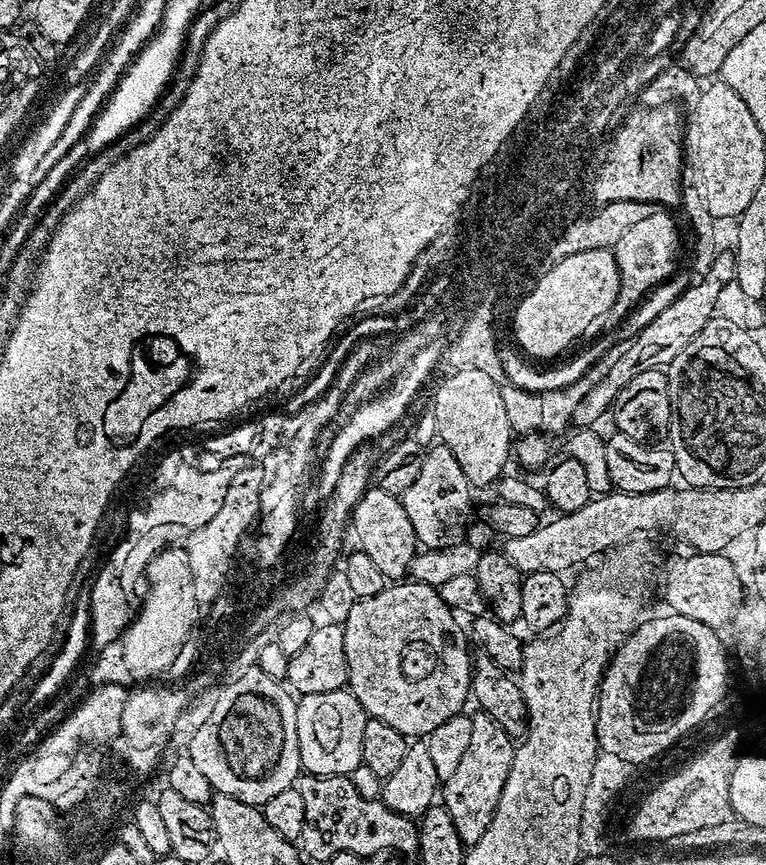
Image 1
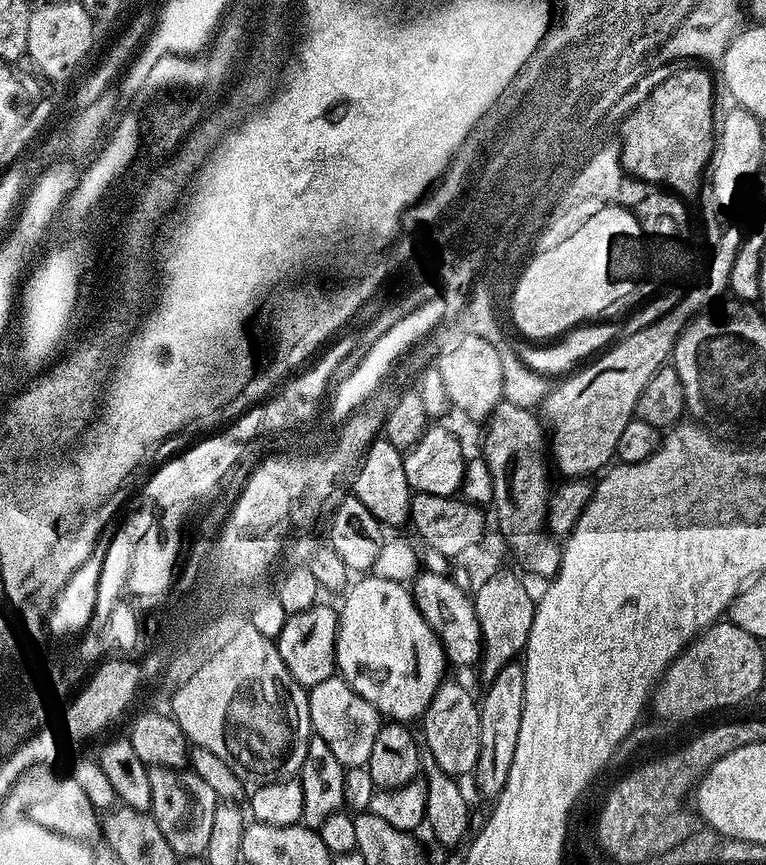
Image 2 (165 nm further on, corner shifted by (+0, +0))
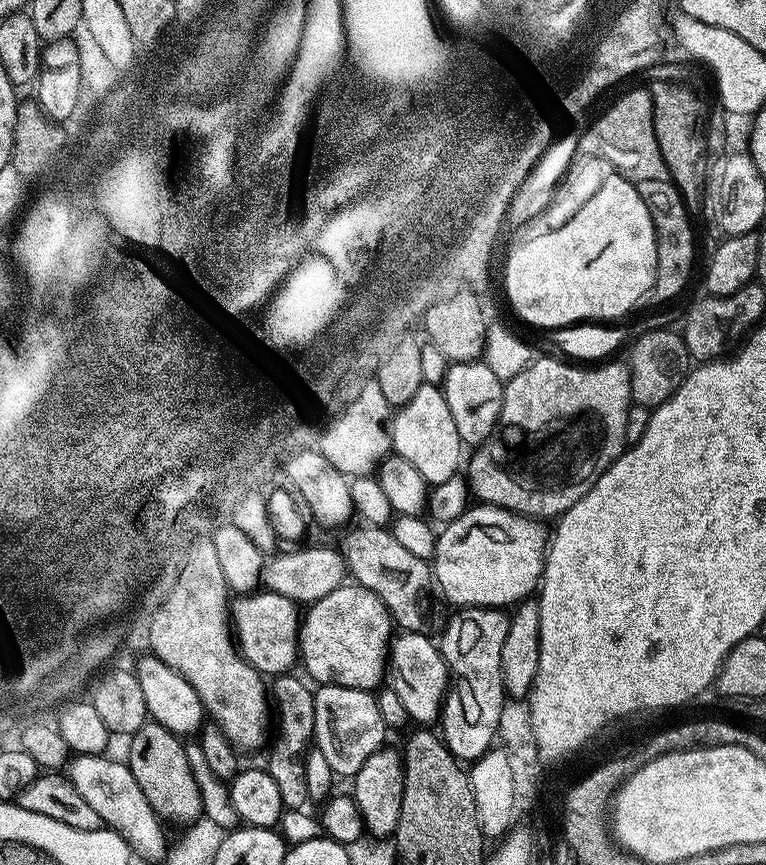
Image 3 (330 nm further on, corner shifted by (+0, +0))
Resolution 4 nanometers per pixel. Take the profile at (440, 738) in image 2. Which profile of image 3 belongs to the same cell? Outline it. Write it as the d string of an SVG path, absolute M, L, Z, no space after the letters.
M404 630L399 633L399 636L393 641L393 644L391 645L391 648L390 648L390 664L391 664L391 667L393 666L396 667L396 677L393 678L392 682L390 680L390 688L393 691L395 691L398 698L401 699L402 705L406 708L406 710L408 711L409 717L411 717L413 721L416 722L417 720L417 722L420 723L418 724L420 726L432 726L432 723L434 723L436 719L437 719L436 723L441 719L442 709L445 707L445 704L446 704L446 699L444 700L444 695L447 694L448 688L450 692L450 673L448 670L448 664L444 660L444 655L441 654L439 647L437 647L437 645L434 643L434 640L431 640L431 638L428 637L428 634L425 634L424 632L410 632L410 631Z

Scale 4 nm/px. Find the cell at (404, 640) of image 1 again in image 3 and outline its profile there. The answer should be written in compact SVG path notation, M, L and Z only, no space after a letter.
M345 582L307 610L309 612L303 617L300 628L299 653L302 655L302 668L304 664L305 670L316 679L315 683L365 690L379 689L384 684L384 664L386 668L390 660L390 641L394 636L394 621L388 607L368 588L355 582Z

